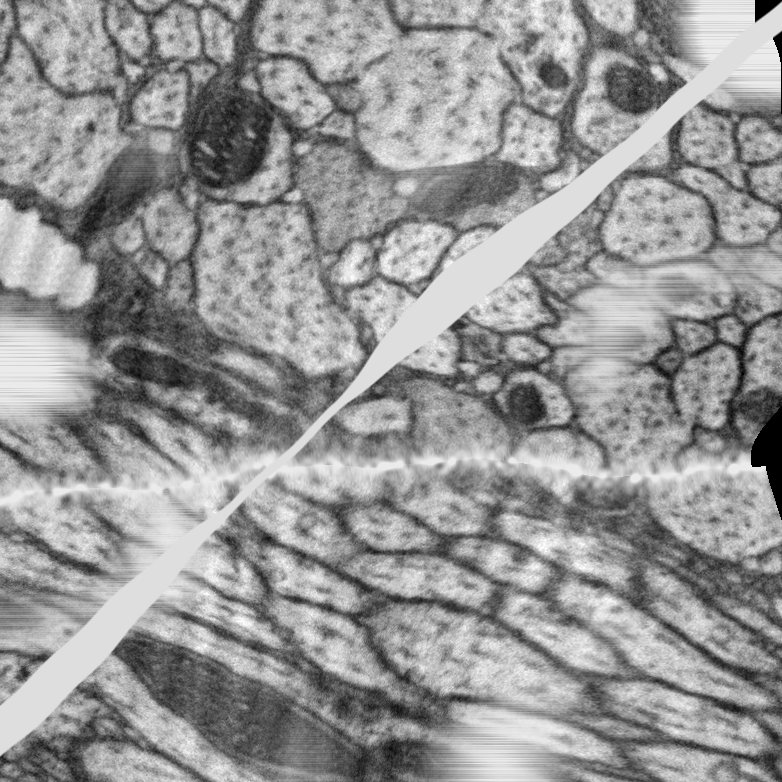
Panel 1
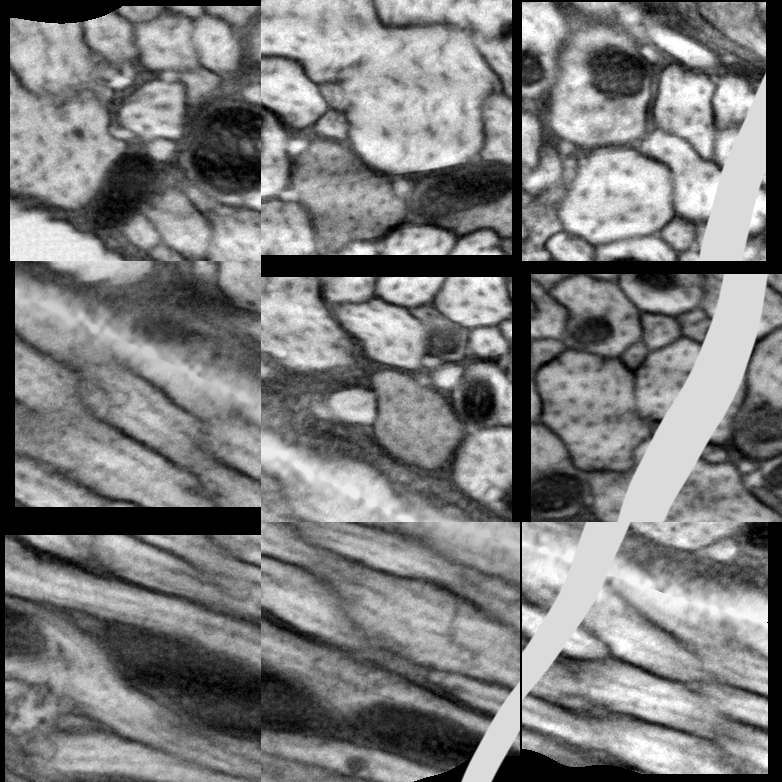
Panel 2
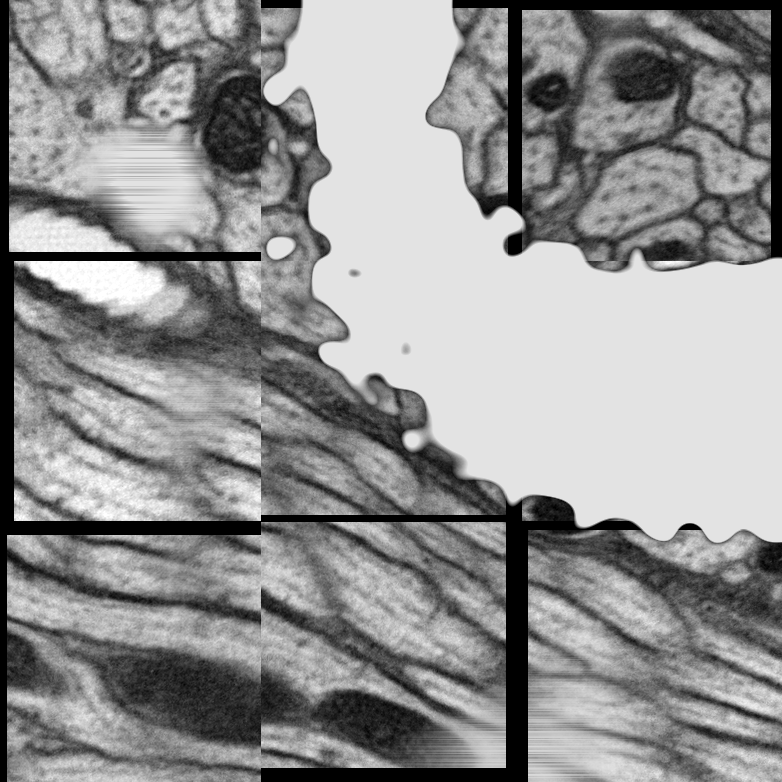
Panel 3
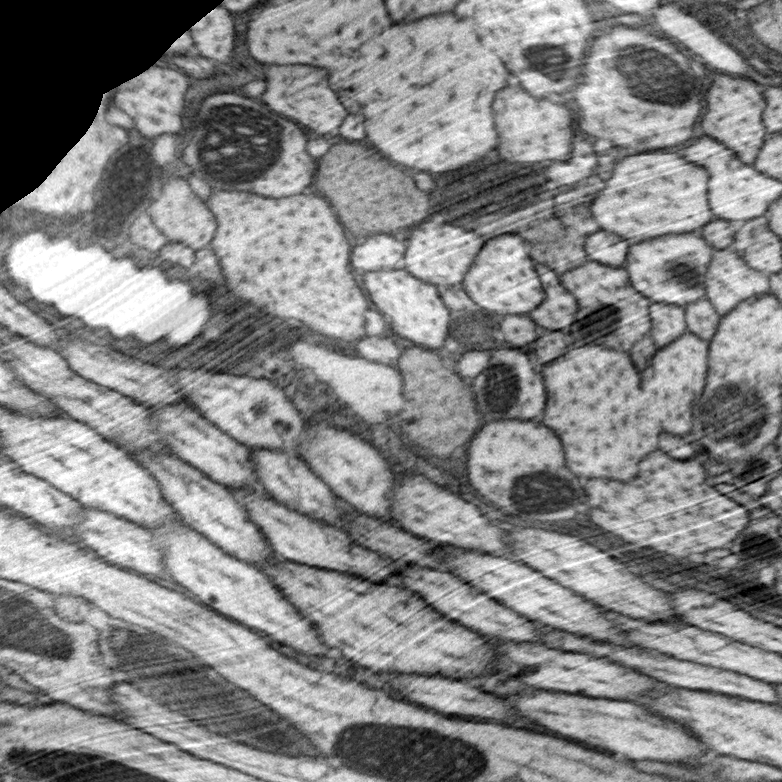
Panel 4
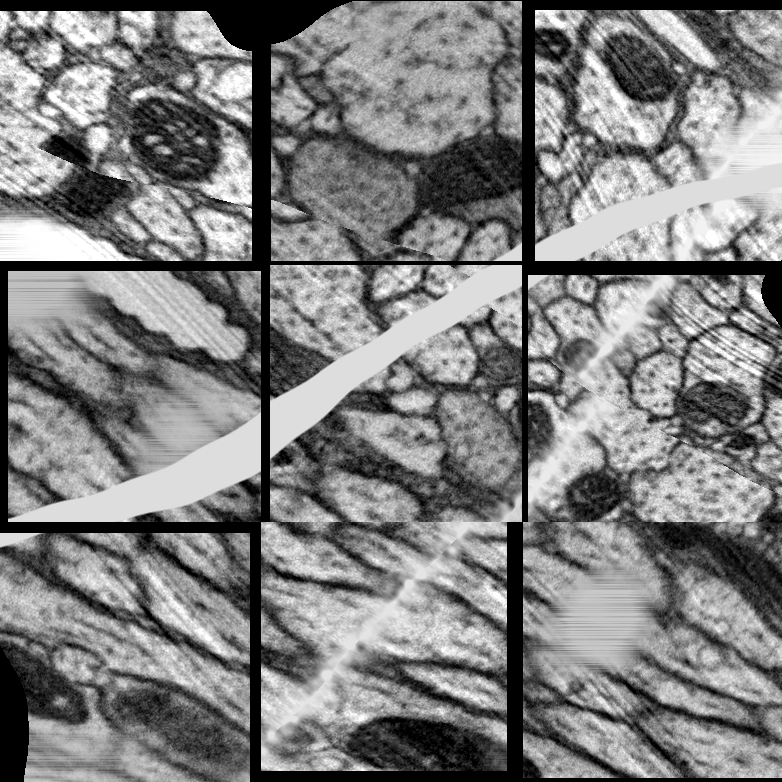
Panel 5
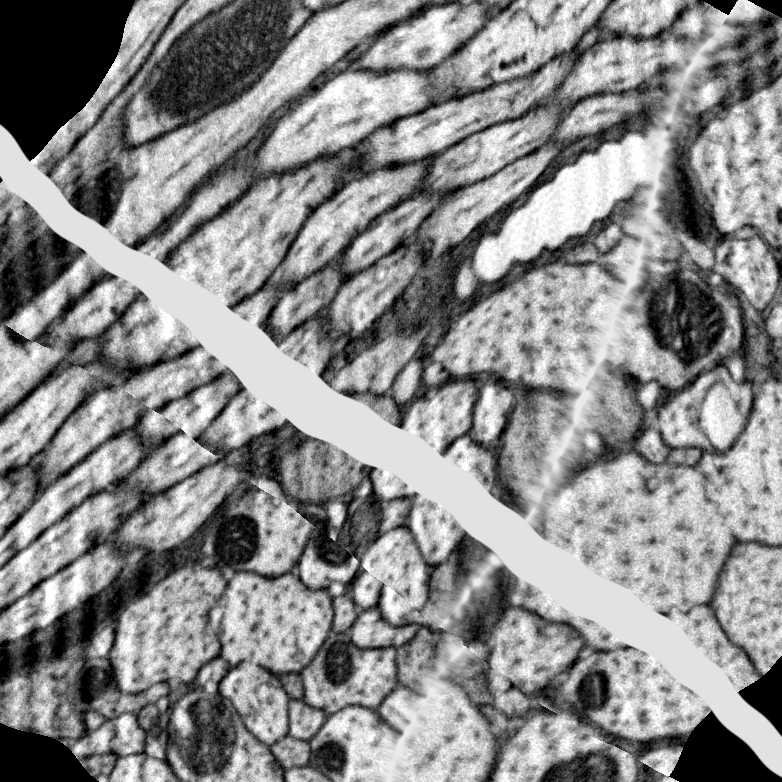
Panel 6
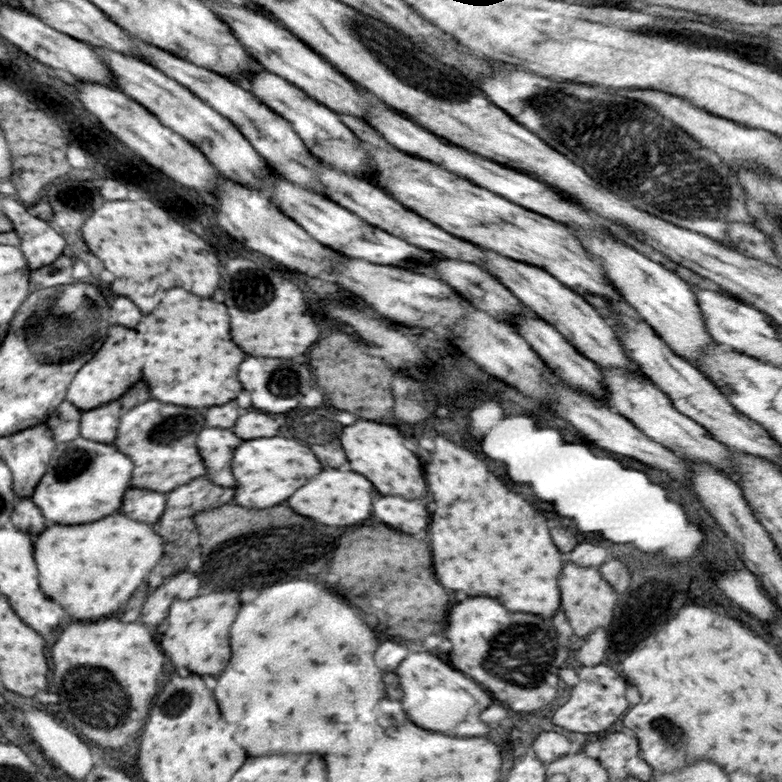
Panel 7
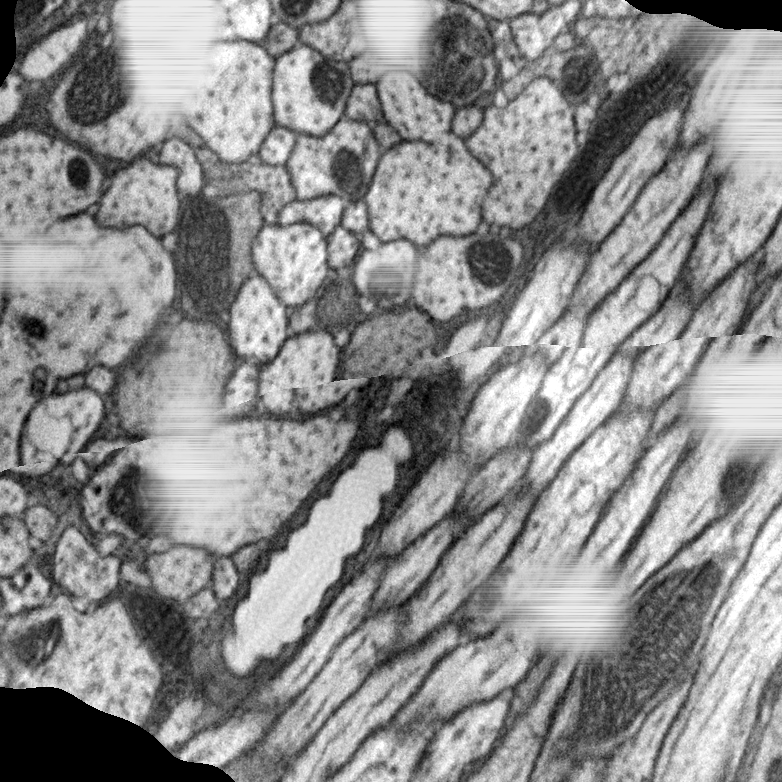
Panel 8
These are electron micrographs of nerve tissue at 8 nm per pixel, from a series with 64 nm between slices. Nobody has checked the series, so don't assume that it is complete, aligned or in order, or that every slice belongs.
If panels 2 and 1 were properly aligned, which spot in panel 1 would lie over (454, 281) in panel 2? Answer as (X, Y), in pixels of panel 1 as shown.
(451, 255)

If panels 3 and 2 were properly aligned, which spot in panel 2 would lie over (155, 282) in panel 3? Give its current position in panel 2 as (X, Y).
(143, 262)

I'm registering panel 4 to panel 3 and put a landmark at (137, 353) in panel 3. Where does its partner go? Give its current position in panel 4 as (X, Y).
(144, 363)

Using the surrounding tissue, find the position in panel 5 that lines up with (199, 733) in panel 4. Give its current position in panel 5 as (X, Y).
(210, 781)

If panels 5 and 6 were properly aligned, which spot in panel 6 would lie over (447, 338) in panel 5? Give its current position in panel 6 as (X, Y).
(435, 439)

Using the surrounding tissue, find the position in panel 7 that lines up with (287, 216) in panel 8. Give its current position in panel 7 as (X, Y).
(225, 481)

